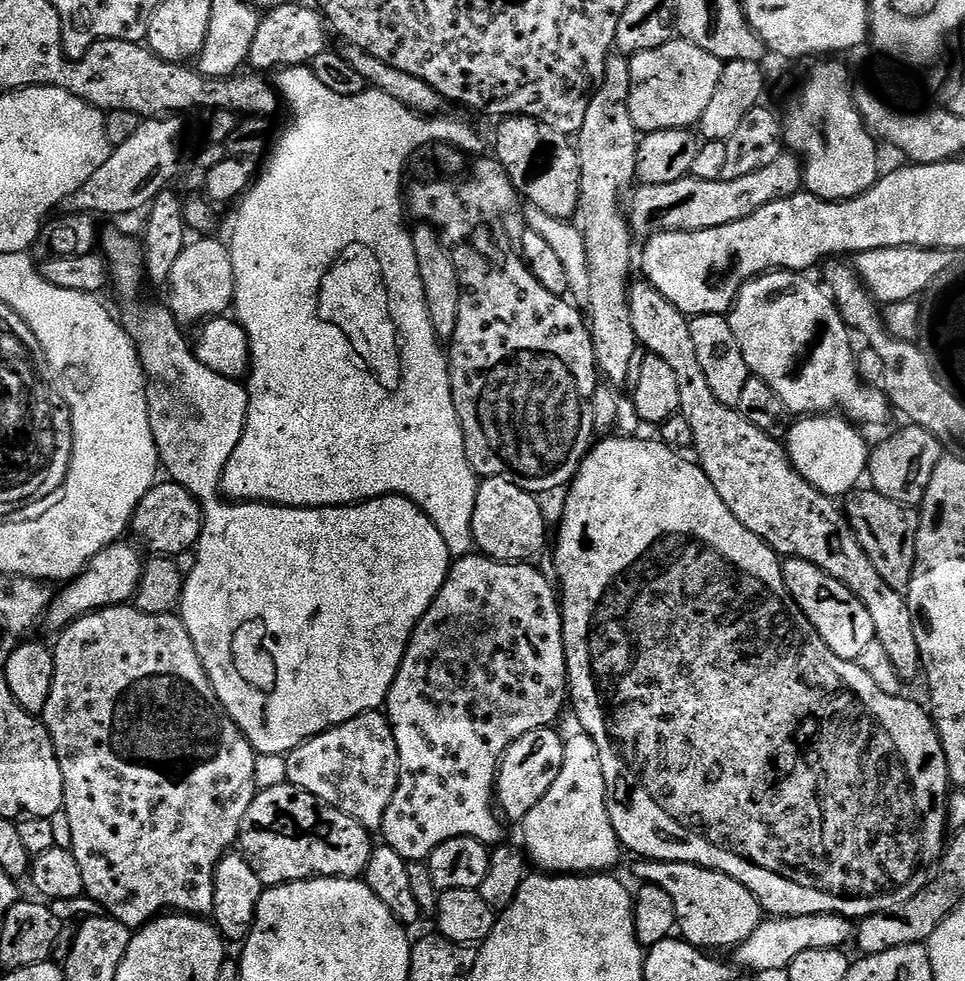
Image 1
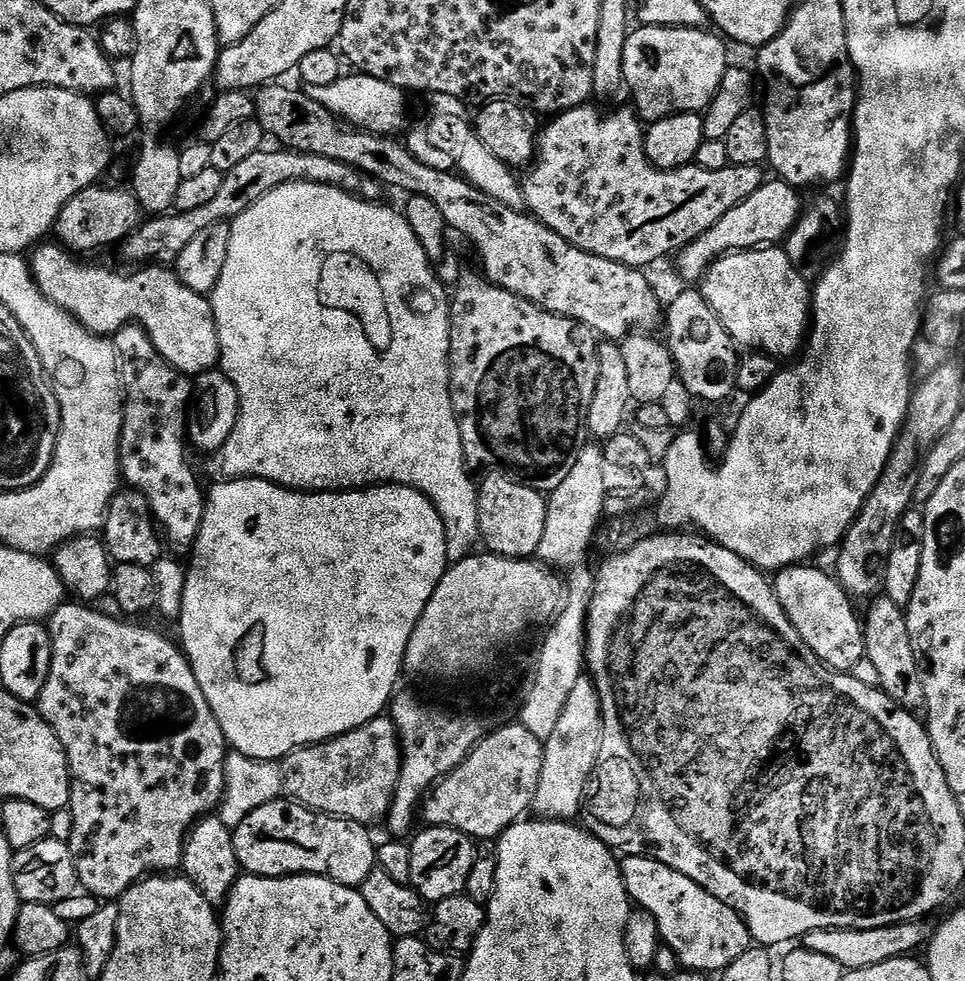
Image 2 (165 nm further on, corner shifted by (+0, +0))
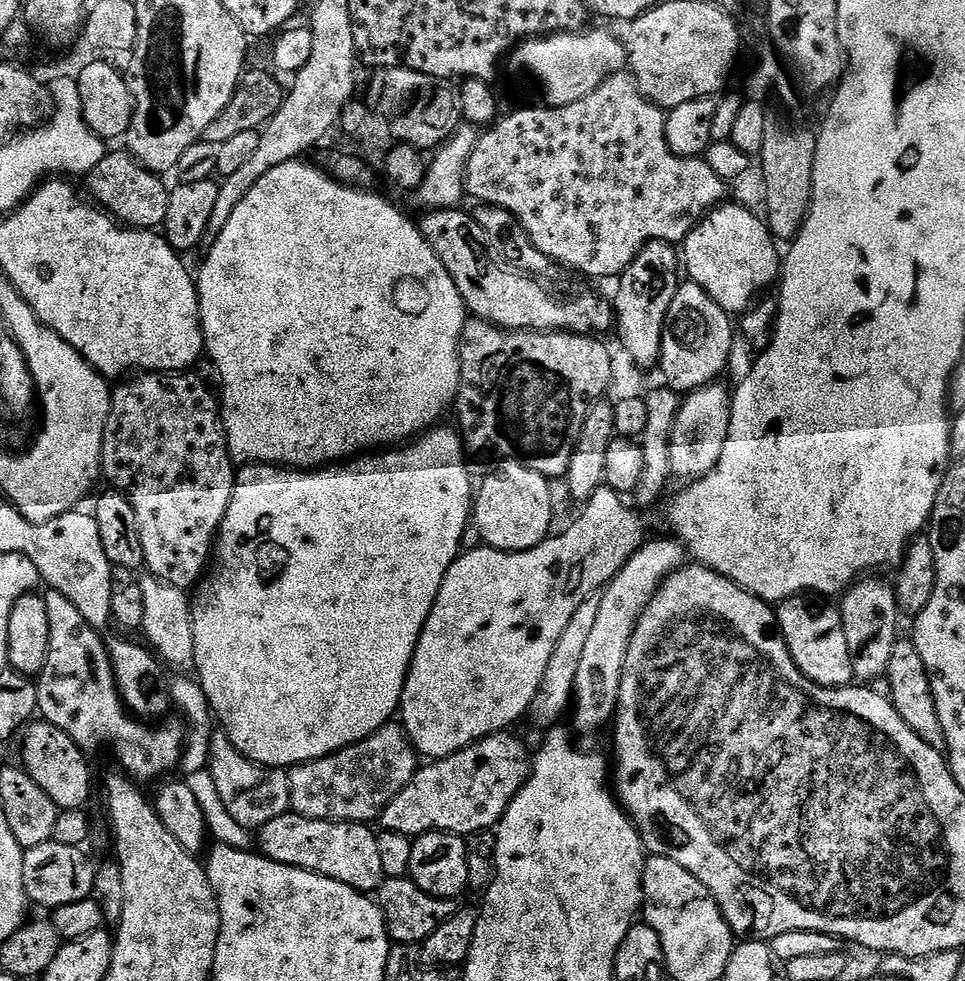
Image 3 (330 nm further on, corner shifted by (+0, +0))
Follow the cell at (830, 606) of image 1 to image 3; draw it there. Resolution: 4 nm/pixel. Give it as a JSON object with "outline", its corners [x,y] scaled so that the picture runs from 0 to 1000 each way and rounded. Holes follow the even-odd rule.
{"outline":[[[832,607],[820,608],[818,612],[807,613],[803,621],[804,635],[808,637],[808,646],[812,649],[815,659],[827,679],[831,683],[833,692],[842,693],[854,701],[877,701],[884,696],[883,680],[881,679],[881,662],[877,659],[877,642],[873,642],[873,630],[869,619],[860,617],[858,614],[846,614],[840,616],[840,611]]]}

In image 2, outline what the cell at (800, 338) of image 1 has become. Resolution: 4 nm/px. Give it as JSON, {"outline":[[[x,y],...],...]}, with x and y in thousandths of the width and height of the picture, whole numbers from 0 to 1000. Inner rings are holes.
{"outline":[[[811,252],[755,257],[734,272],[728,285],[724,286],[723,297],[768,356],[811,365],[824,364],[834,354],[841,325],[841,294],[823,273],[823,267],[819,267]]]}

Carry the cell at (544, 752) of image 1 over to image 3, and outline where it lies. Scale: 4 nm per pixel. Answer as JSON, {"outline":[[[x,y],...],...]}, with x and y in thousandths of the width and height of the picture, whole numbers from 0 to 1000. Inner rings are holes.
{"outline":[[[515,746],[513,750],[475,765],[457,775],[440,778],[429,789],[429,793],[400,822],[393,834],[392,840],[399,848],[418,850],[424,854],[440,852],[442,848],[467,848],[469,852],[486,853],[493,848],[504,848],[513,845],[518,835],[524,830],[528,818],[543,803],[549,786],[549,767],[543,764],[543,758],[537,751],[526,746]]]}

